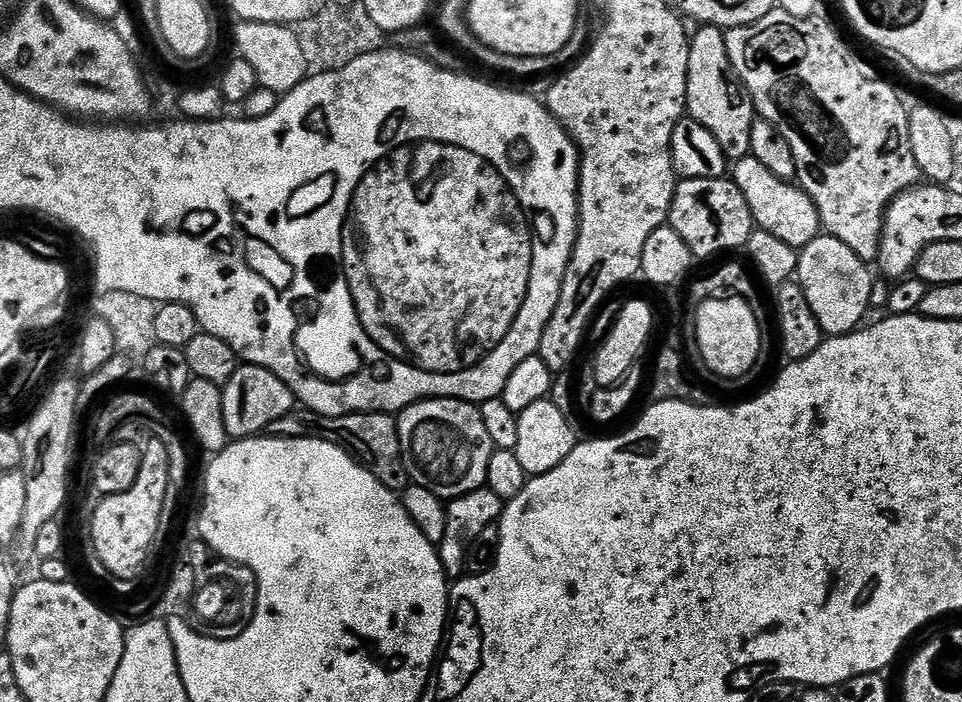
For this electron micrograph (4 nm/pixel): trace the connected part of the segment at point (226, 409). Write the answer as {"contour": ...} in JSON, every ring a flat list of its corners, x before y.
{"contour":[[241,363,230,382,222,386,222,418,233,441,259,437,268,429,270,422,278,422,278,418,289,415,297,404,286,382,257,364]]}

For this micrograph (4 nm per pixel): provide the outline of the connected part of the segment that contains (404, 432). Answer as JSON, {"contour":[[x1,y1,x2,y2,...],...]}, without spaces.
{"contour":[[455,398,419,400,417,404,412,404,399,413,396,425,398,426,398,438,402,442,404,465,411,483,426,486,426,490,438,494,445,502,455,500,457,496,487,485,486,470,490,466,490,458,494,449,477,405]]}

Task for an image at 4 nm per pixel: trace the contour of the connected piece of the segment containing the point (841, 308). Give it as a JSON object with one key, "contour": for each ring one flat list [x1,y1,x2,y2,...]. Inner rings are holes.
{"contour":[[827,234,813,238,806,247,799,249,798,255,798,283,825,337,846,336,861,327,865,323,864,315,871,309,870,290,874,279,873,273,868,273,869,265,865,260,858,258,846,242,838,242,838,238]]}

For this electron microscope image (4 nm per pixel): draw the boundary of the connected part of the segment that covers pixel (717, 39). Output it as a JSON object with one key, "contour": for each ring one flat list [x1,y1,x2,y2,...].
{"contour":[[705,24,697,27,696,32,690,36,686,112,691,119,702,122,702,126,706,126,706,130,710,130,714,138,718,138,722,154,729,161,735,162,750,153,750,130,758,113,752,102,752,95,748,93,748,87,740,80,740,75,730,62,724,34,725,29]]}

